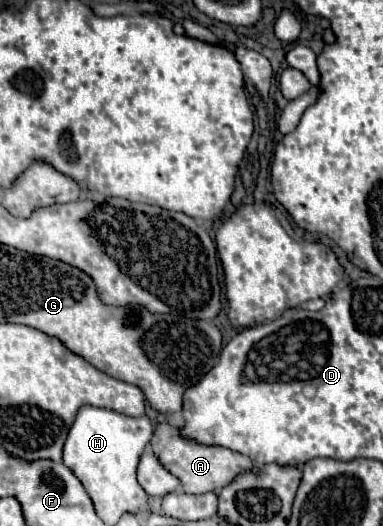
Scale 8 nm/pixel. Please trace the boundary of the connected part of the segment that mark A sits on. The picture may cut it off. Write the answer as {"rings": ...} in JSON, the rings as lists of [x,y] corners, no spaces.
{"rings":[[[161,422],[155,426],[153,438],[151,438],[151,450],[157,456],[157,460],[163,464],[163,468],[169,470],[181,482],[185,494],[213,492],[213,490],[229,484],[229,480],[233,480],[233,476],[241,474],[243,470],[257,470],[255,464],[247,456],[241,456],[241,454],[221,448],[221,446],[199,444],[197,440],[181,436],[181,428],[171,426],[167,422]]]}

